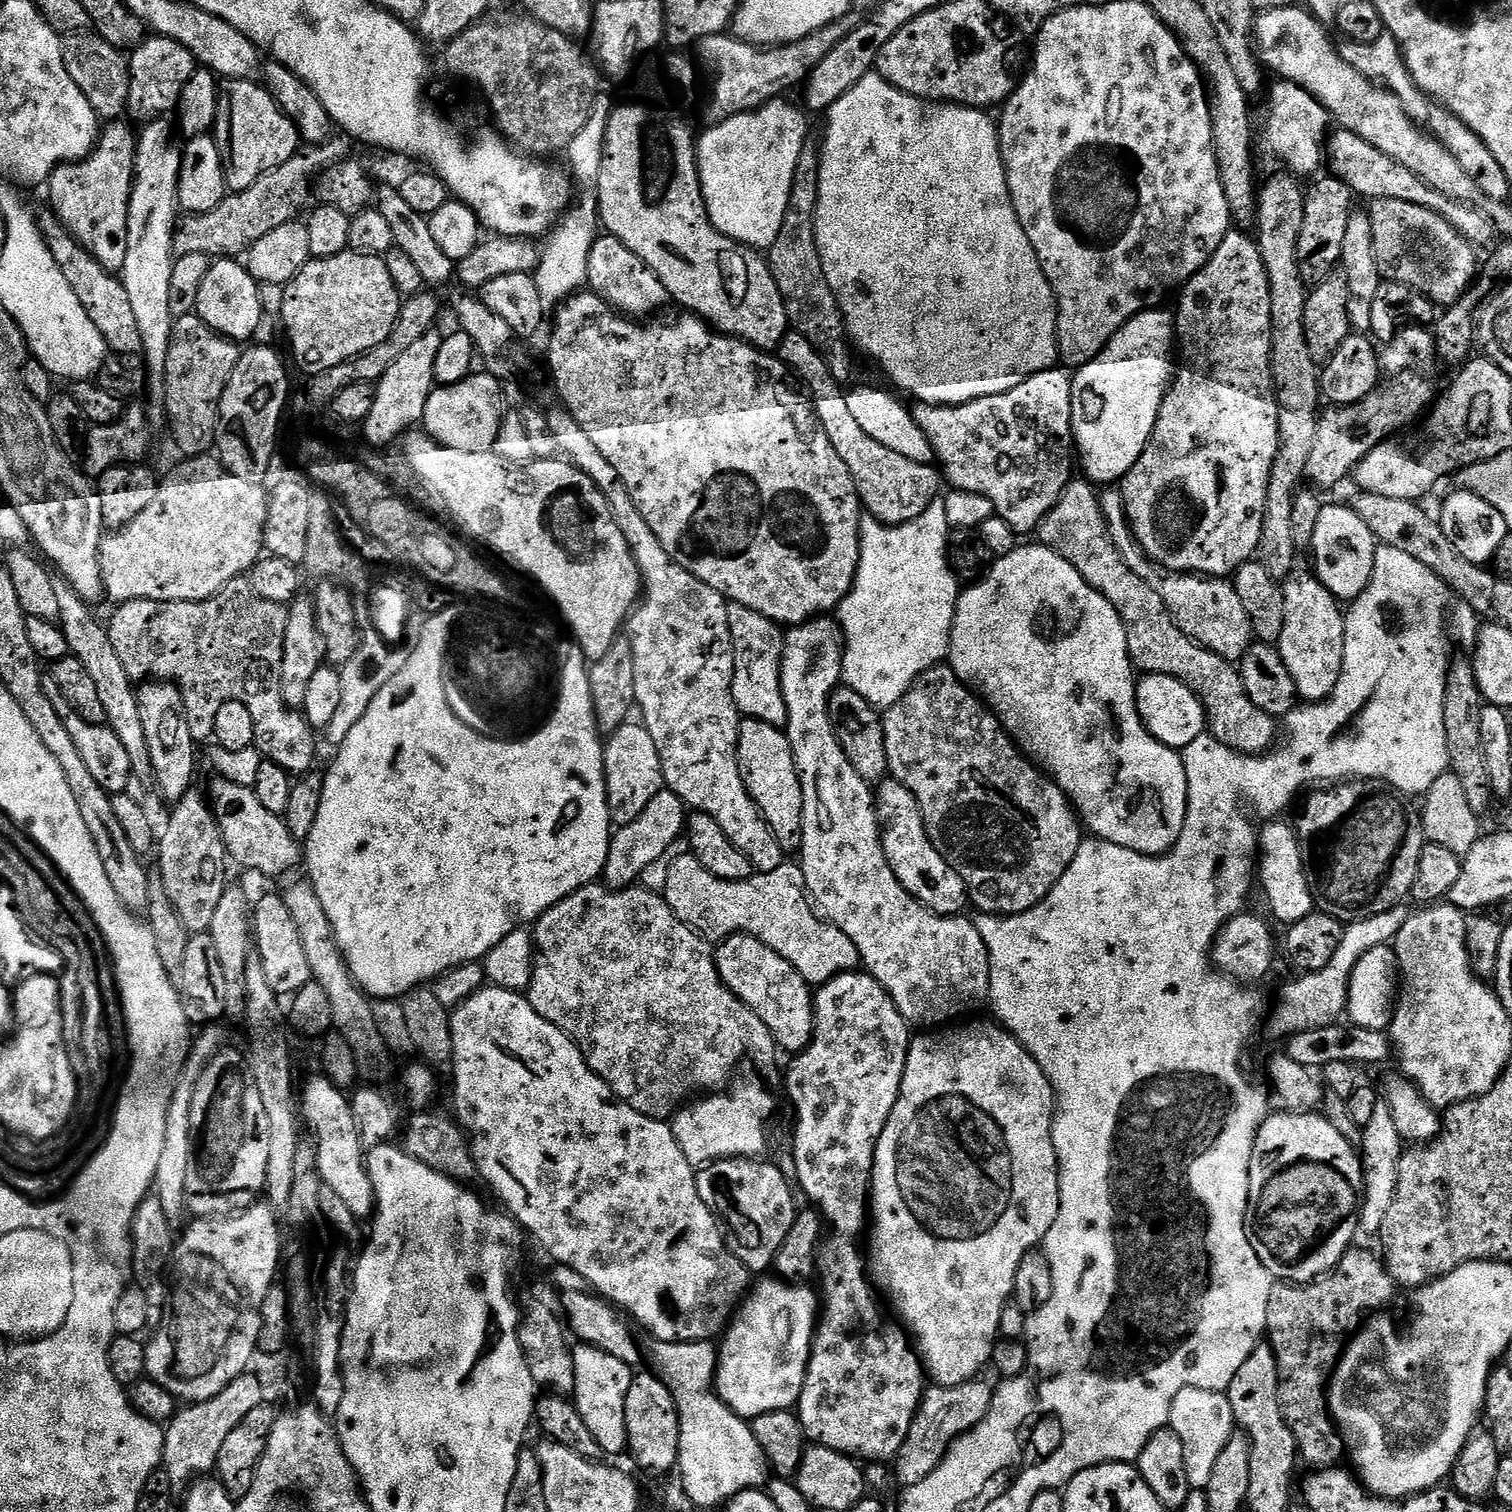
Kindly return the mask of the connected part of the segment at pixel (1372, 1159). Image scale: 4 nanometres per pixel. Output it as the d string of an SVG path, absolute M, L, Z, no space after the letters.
M1381 1098L1378 1106L1374 1106L1374 1115L1364 1127L1364 1137L1358 1145L1359 1155L1364 1166L1364 1191L1360 1205L1359 1231L1375 1237L1382 1230L1382 1222L1386 1222L1386 1213L1394 1203L1394 1190L1398 1186L1398 1166L1402 1154L1406 1151L1406 1141L1398 1134L1398 1126L1394 1126L1394 1114L1390 1114L1388 1101Z

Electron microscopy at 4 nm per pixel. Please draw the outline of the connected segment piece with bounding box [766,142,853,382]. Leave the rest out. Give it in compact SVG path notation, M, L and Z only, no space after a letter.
M808 142L798 159L782 228L774 244L766 249L766 259L770 274L778 286L778 294L782 294L784 299L791 331L802 334L802 338L806 338L806 342L810 342L810 346L822 354L822 362L826 362L834 379L847 382L852 376L853 349L850 347L850 337L840 304L836 301L834 290L830 290L830 282L826 282L822 258L816 245L820 148L813 144Z

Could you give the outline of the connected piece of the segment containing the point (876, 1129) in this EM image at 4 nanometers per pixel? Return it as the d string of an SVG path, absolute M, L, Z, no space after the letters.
M866 970L855 972L843 972L834 978L830 978L824 984L815 989L812 997L814 1006L814 1030L812 1040L795 1057L796 1060L788 1068L788 1096L796 1107L796 1137L792 1140L792 1160L796 1163L796 1176L800 1179L799 1191L809 1196L811 1203L817 1212L824 1217L827 1229L824 1243L820 1246L818 1257L818 1277L820 1276L820 1288L818 1287L818 1299L822 1305L822 1311L818 1316L816 1333L812 1339L812 1357L806 1370L806 1382L800 1395L798 1405L798 1417L801 1428L804 1431L805 1441L821 1448L829 1448L840 1452L844 1456L850 1456L860 1462L892 1462L896 1455L902 1450L902 1442L906 1442L906 1434L910 1434L910 1426L916 1417L918 1406L922 1402L926 1391L926 1373L924 1365L920 1362L920 1356L916 1353L913 1341L907 1331L895 1319L887 1320L884 1317L885 1305L870 1279L870 1268L866 1263L865 1253L861 1244L866 1236L866 1229L870 1224L870 1193L872 1191L872 1167L874 1166L874 1154L878 1146L878 1138L894 1110L894 1106L900 1097L902 1078L906 1070L906 1058L908 1057L908 1045L910 1043L910 1025L902 1018L898 1006L886 994L886 990Z

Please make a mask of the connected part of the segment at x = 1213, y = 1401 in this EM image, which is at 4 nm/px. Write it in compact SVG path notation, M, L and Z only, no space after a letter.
M1184 1388L1182 1394L1174 1398L1168 1423L1174 1434L1182 1438L1182 1451L1186 1453L1186 1478L1190 1478L1190 1486L1193 1489L1207 1489L1214 1462L1218 1462L1218 1456L1234 1431L1232 1407L1227 1395L1214 1390Z

